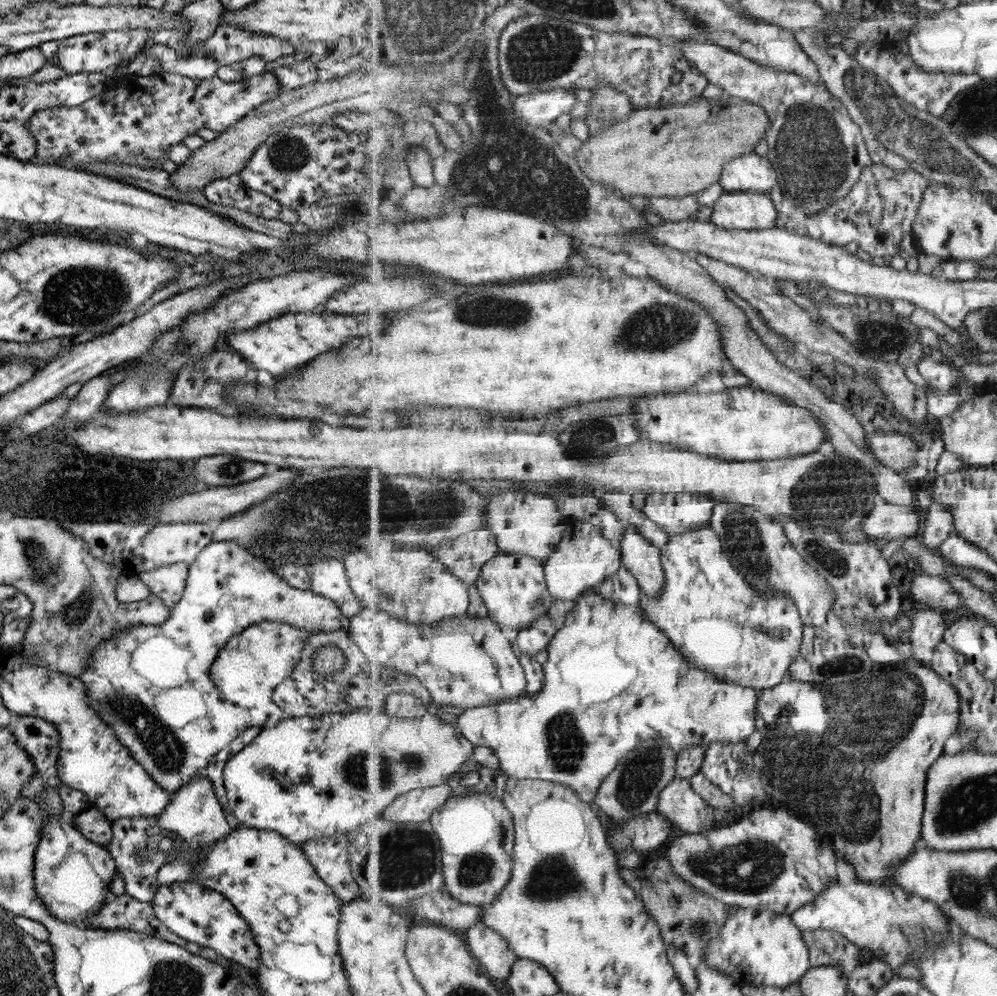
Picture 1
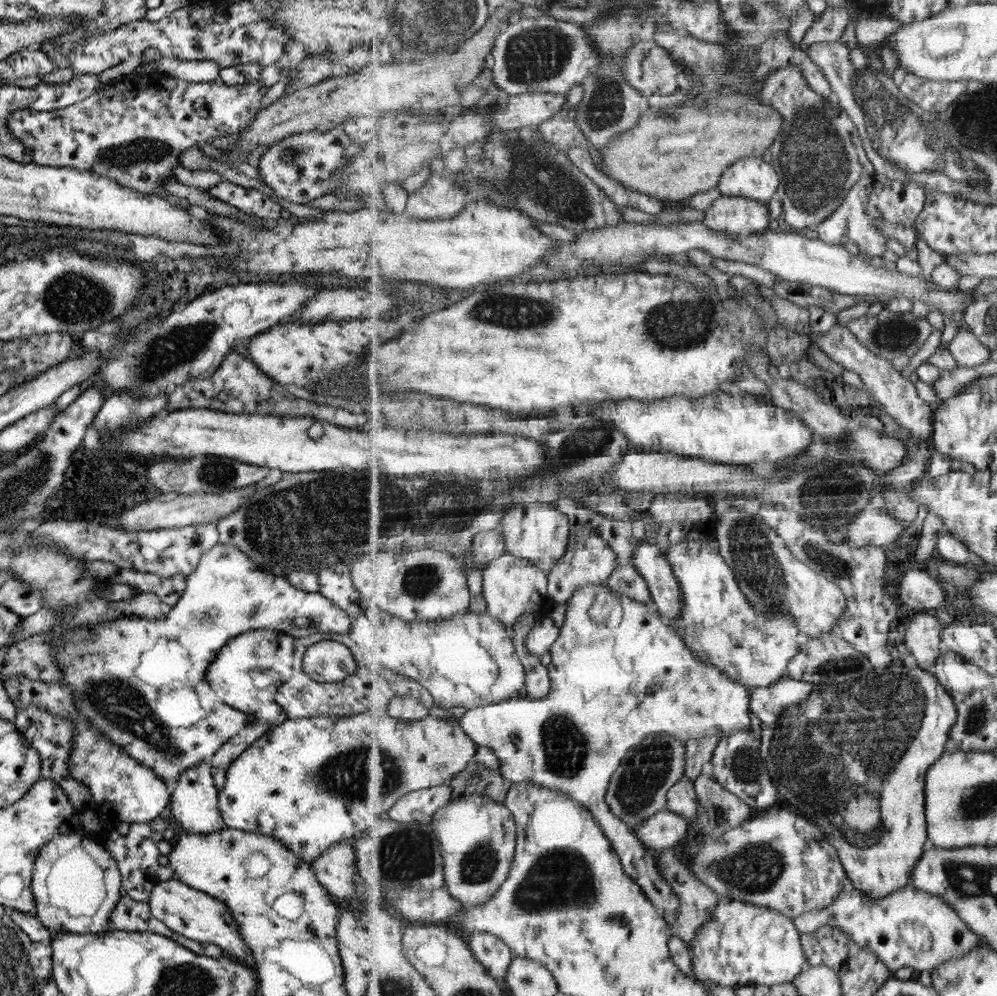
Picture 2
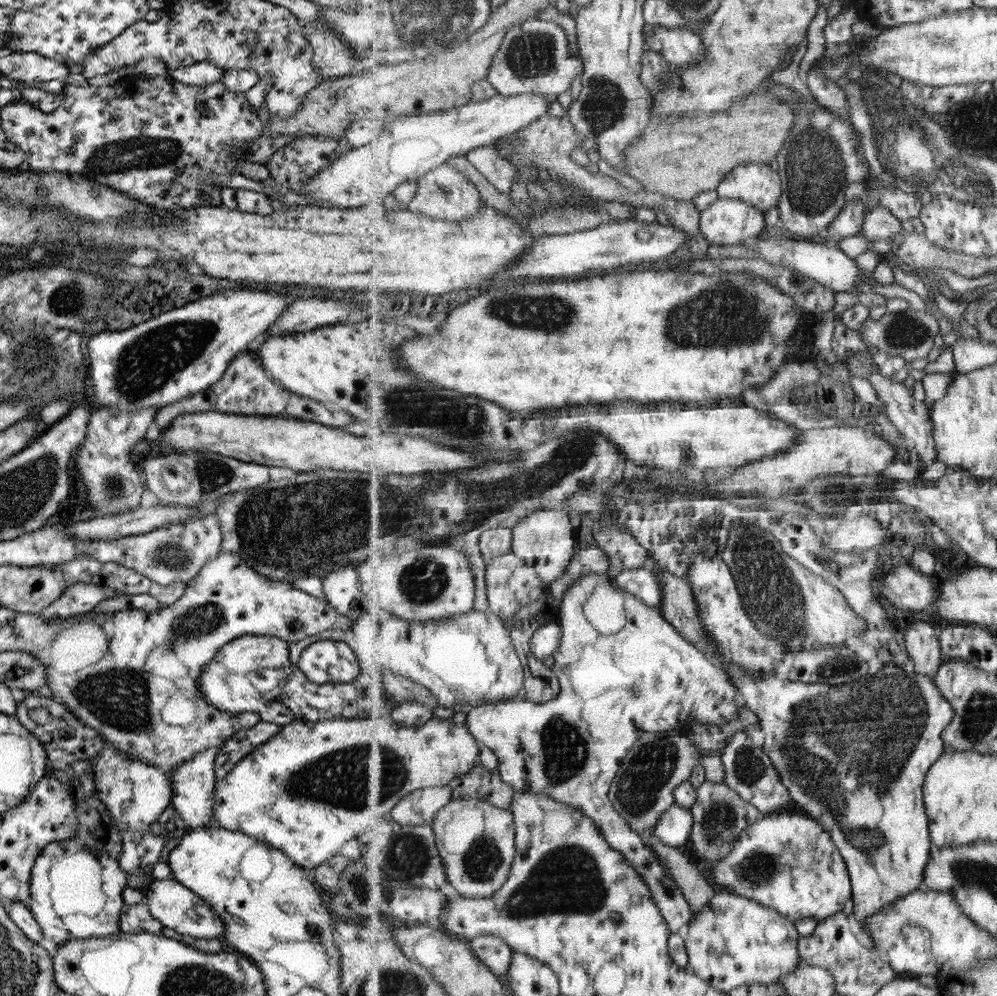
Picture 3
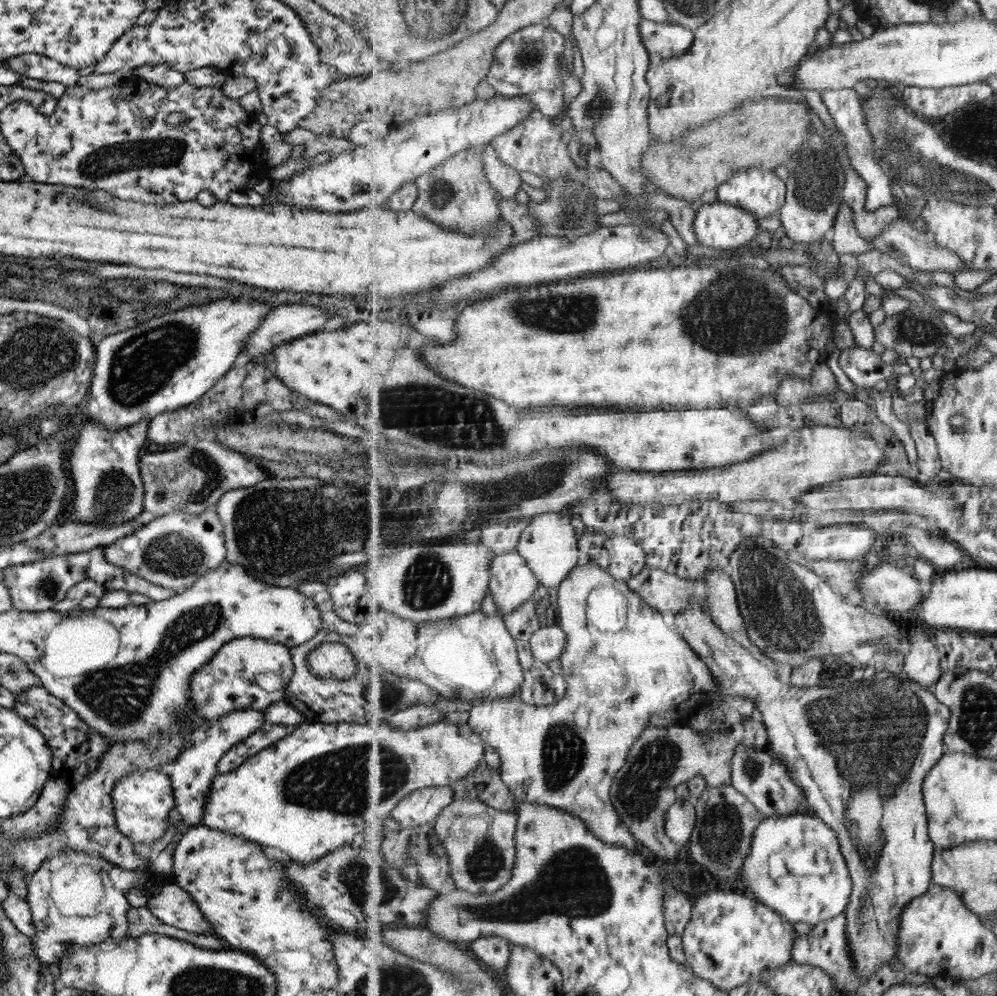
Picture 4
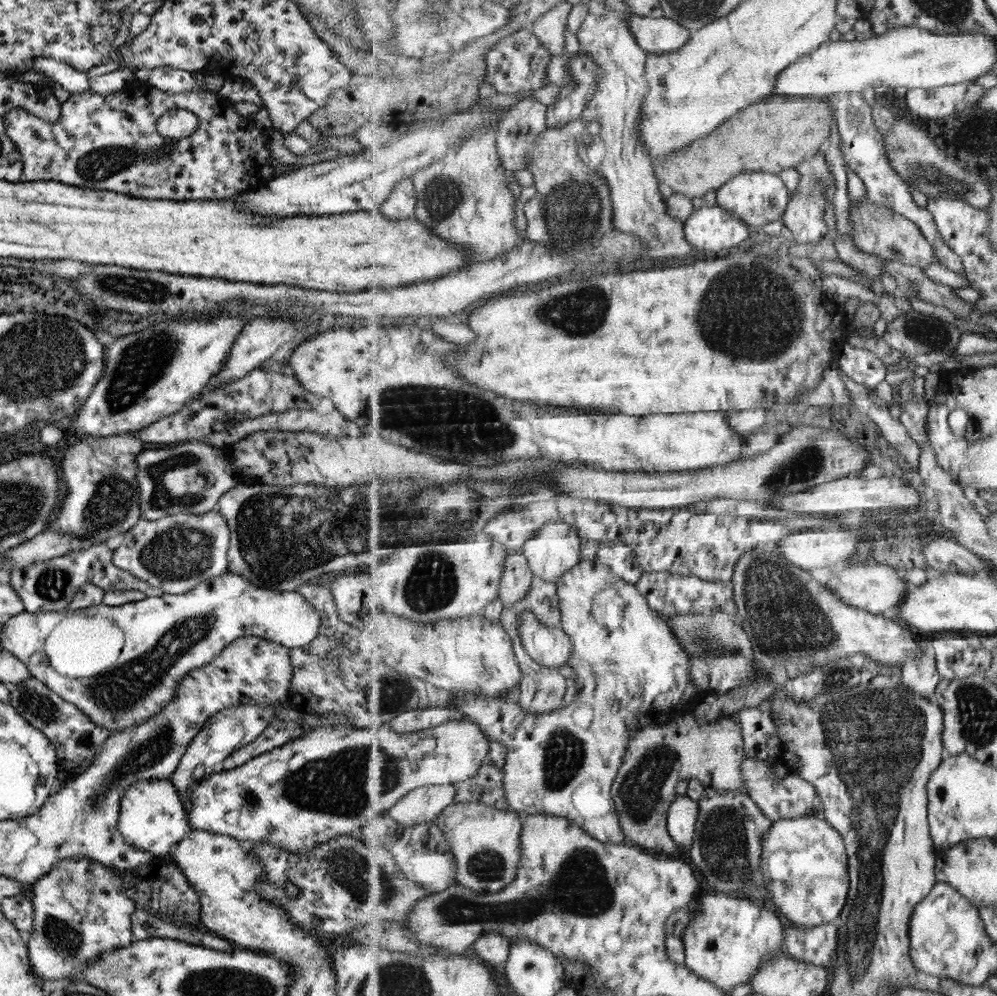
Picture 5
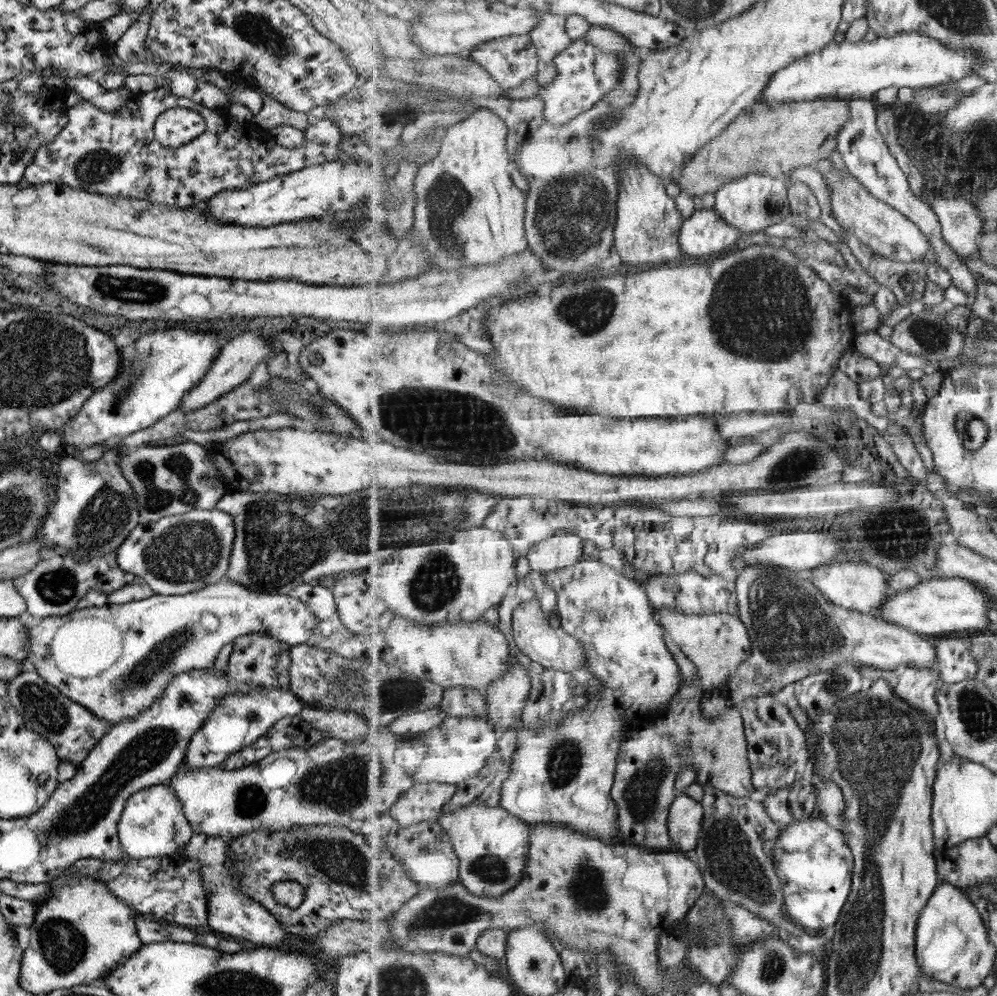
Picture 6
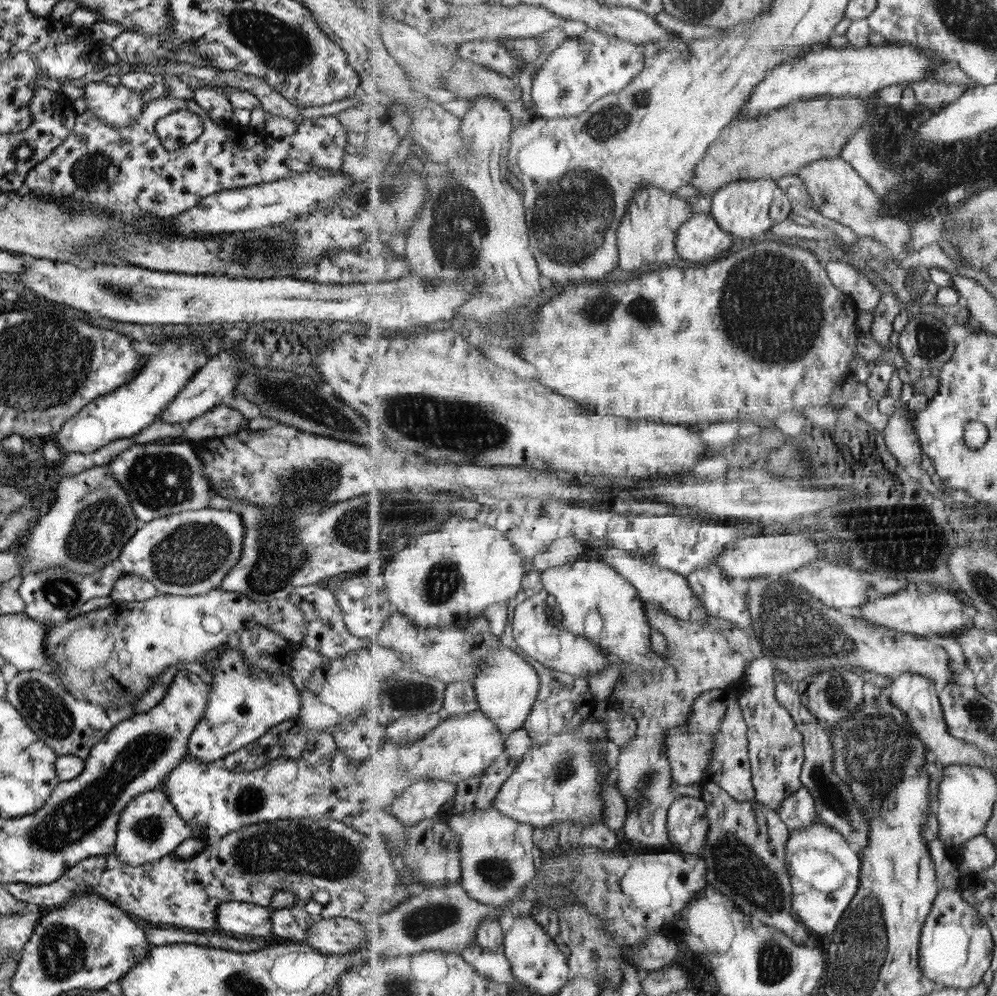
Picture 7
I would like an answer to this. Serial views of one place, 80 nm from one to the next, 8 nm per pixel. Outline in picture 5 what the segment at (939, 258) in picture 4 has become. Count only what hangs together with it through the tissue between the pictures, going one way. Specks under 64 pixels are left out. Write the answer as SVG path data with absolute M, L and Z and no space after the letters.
M868 197L860 202L852 202L851 200L851 207L851 234L853 234L854 243L863 252L879 255L888 260L906 262L923 269L938 262L935 247L912 220L897 214L891 208L879 207L868 200Z

